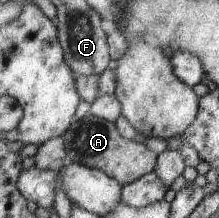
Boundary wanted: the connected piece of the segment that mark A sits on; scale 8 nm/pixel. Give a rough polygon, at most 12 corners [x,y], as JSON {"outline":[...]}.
{"outline":[[89,113],[63,137],[70,162],[123,185],[154,172],[159,155]]}

